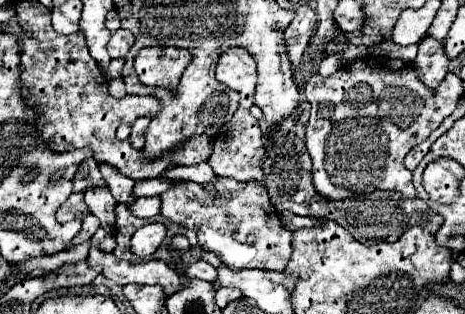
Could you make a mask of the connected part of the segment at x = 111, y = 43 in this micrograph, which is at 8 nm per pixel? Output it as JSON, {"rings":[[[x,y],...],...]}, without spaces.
{"rings":[[[116,30],[110,34],[108,40],[108,54],[110,58],[124,58],[134,44],[134,36],[128,30]]]}

